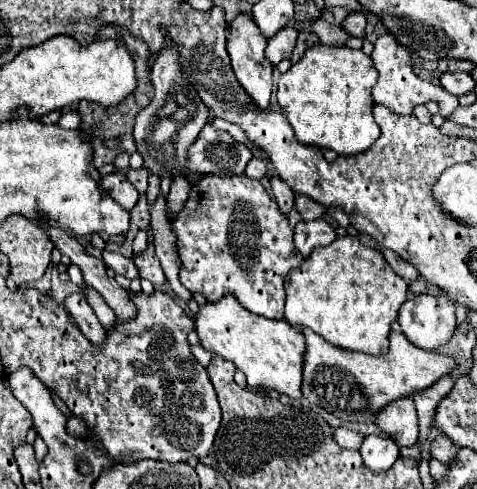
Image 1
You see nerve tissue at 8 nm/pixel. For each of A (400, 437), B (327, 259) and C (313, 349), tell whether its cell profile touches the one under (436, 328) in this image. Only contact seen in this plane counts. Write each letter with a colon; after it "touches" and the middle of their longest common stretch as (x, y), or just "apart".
A: apart
B: touches (400, 306)
C: touches (415, 344)

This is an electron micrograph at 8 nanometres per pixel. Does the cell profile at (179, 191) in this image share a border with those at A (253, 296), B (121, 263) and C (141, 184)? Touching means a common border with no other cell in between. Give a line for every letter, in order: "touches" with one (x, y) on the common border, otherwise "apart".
A: touches (184, 203)
B: apart
C: apart

